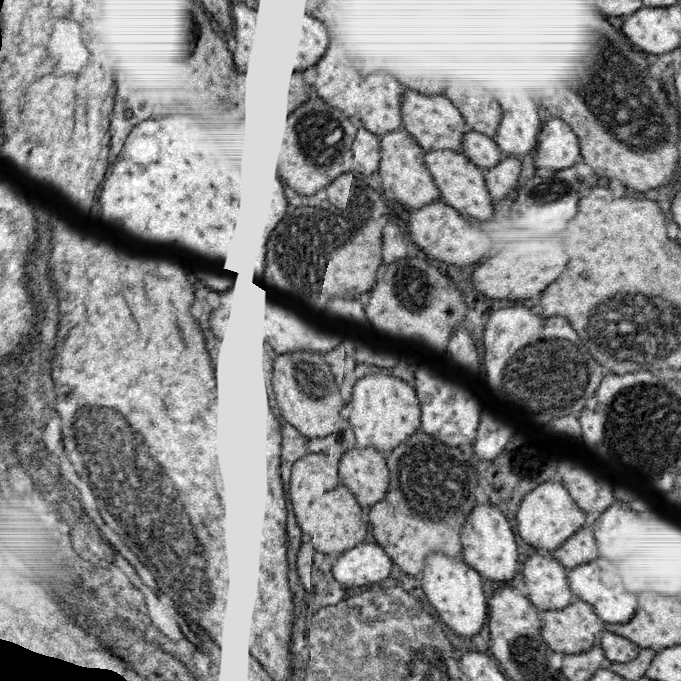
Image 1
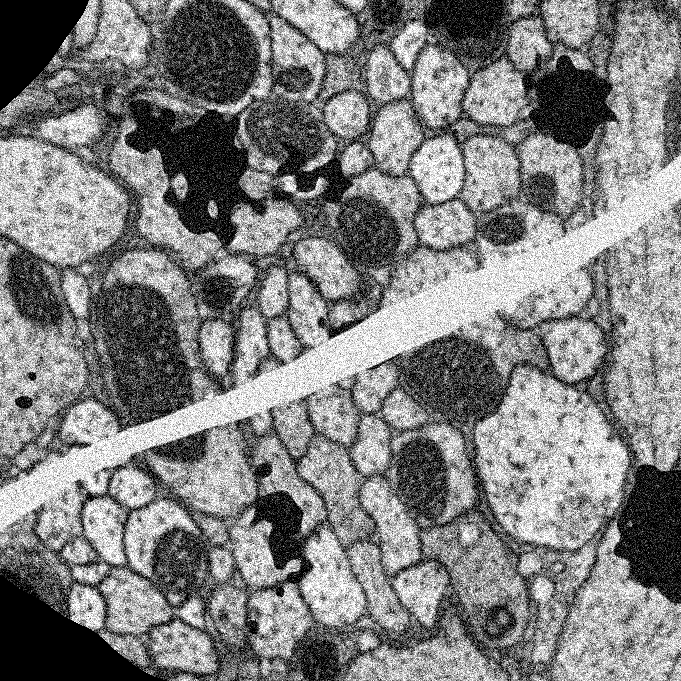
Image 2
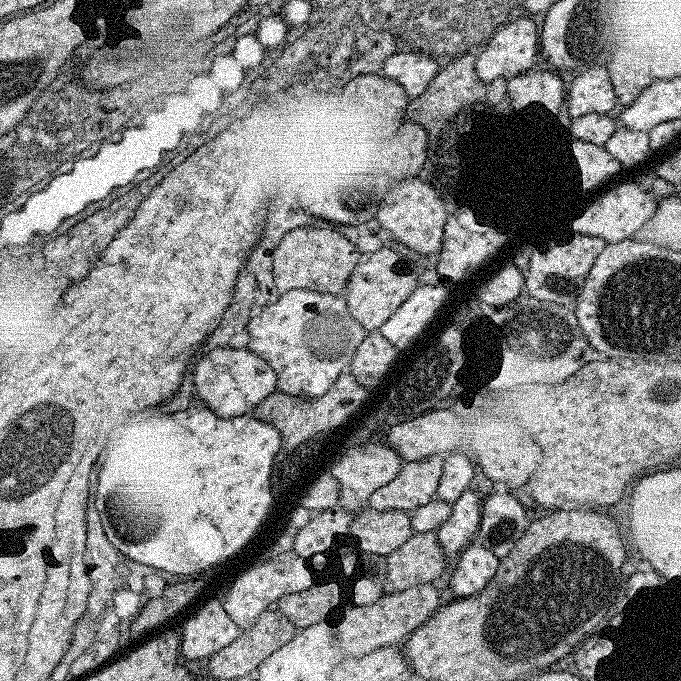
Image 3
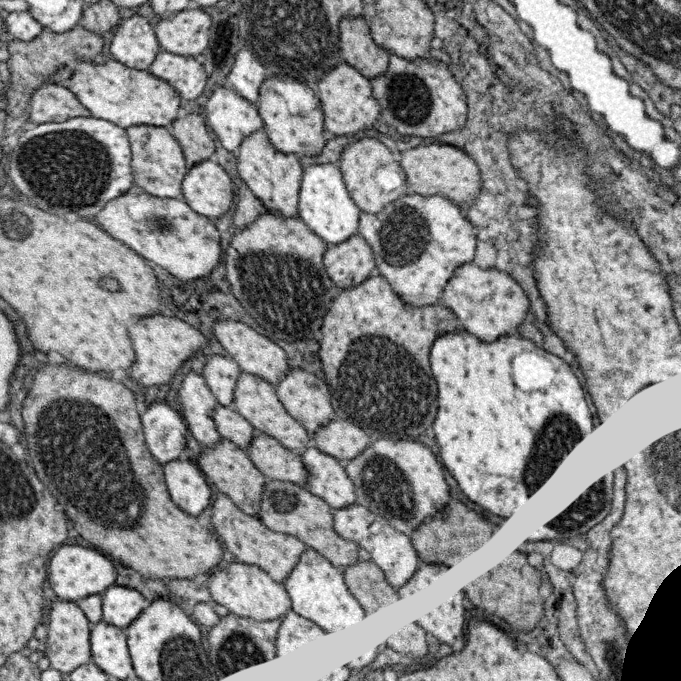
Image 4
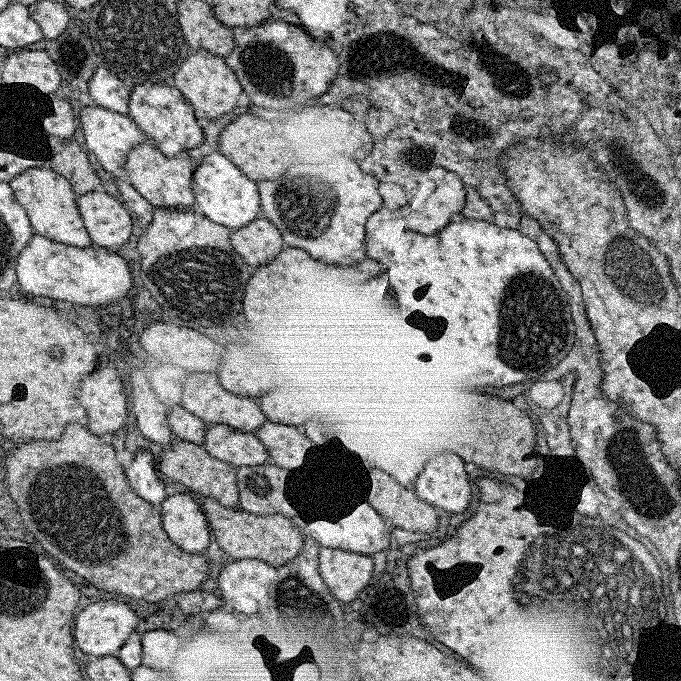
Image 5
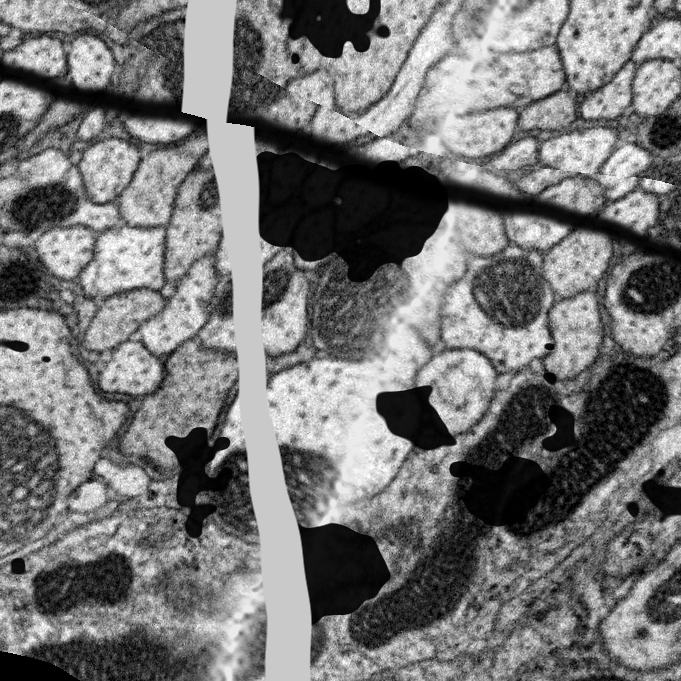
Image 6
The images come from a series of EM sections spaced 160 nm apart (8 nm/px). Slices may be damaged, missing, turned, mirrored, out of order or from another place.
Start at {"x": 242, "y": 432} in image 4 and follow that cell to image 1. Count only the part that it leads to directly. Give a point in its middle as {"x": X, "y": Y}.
{"x": 483, "y": 150}

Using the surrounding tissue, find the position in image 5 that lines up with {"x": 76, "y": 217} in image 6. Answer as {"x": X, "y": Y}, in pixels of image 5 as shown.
{"x": 303, "y": 557}

